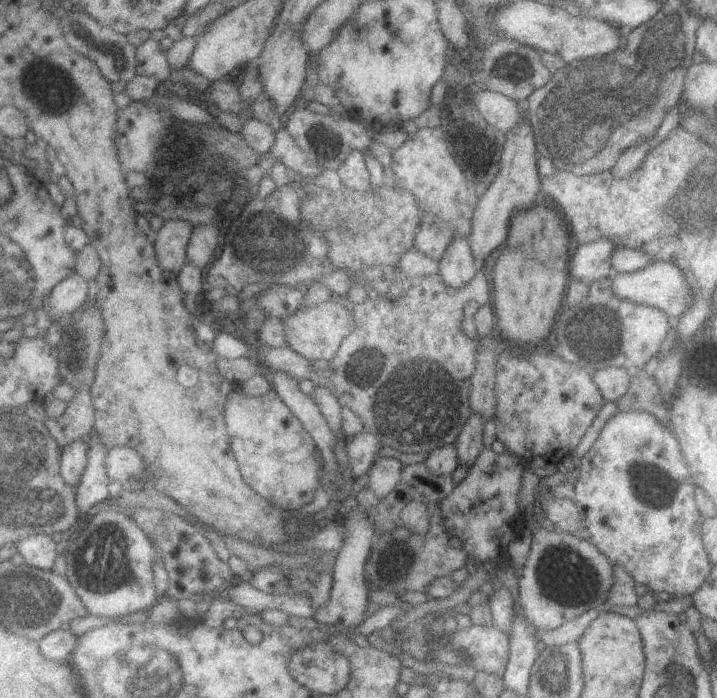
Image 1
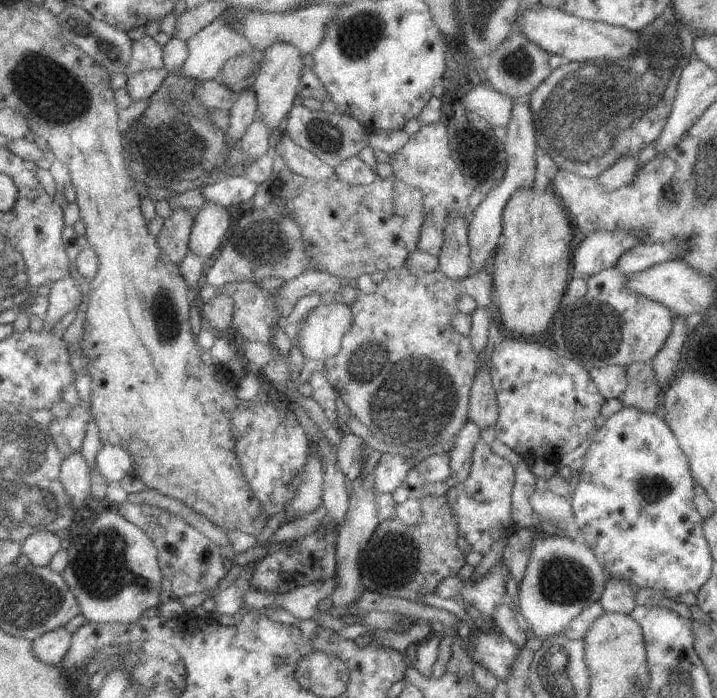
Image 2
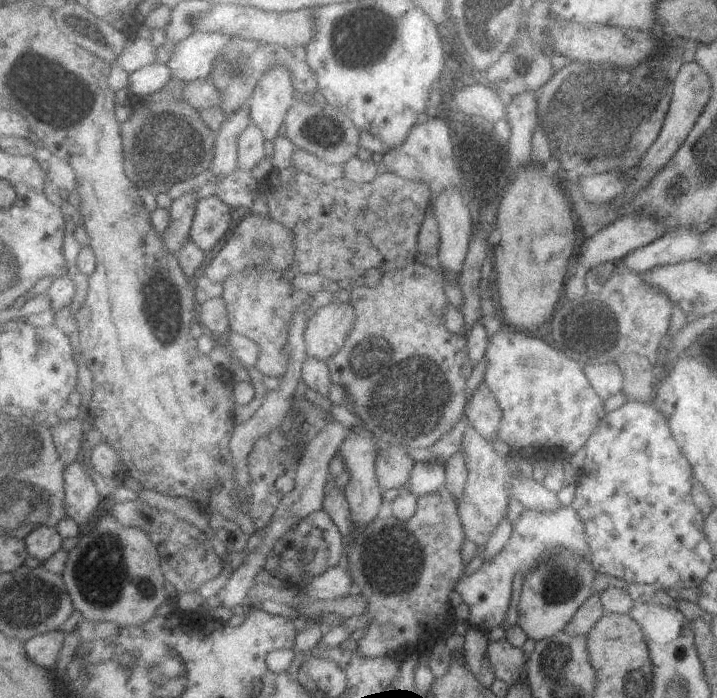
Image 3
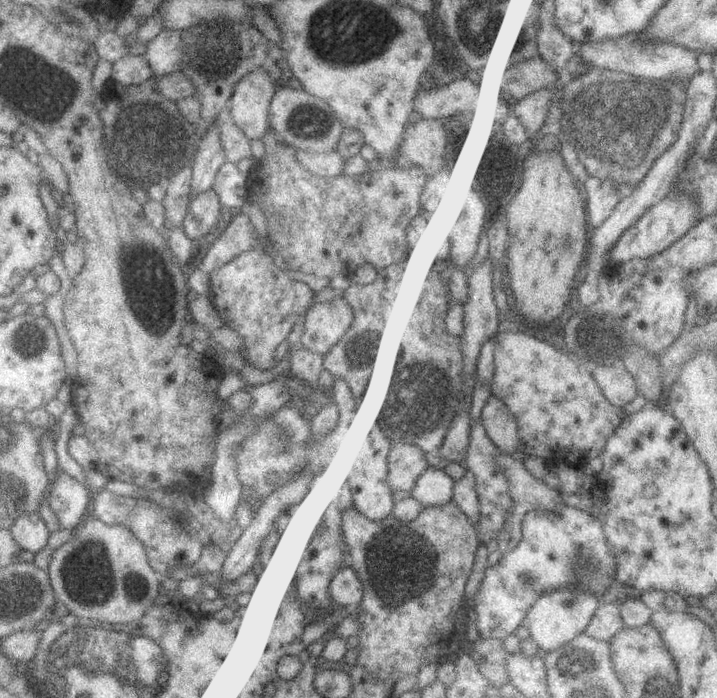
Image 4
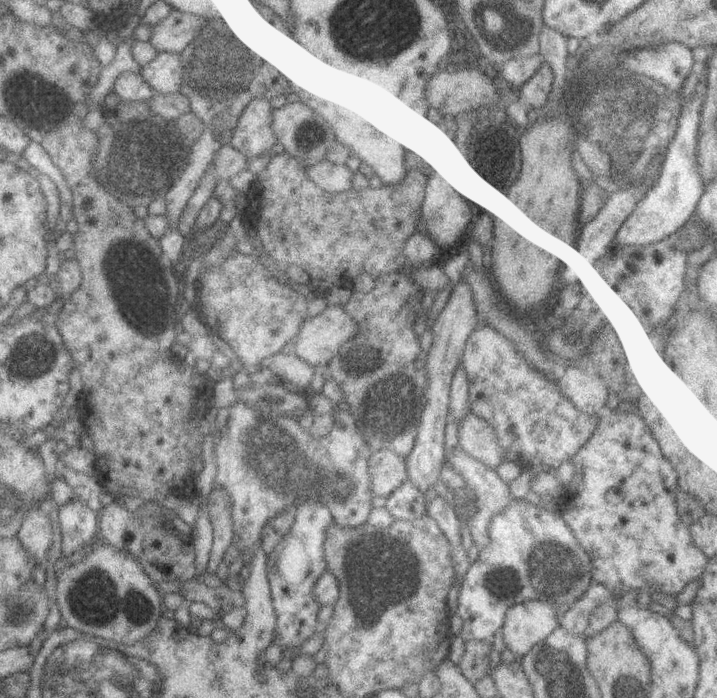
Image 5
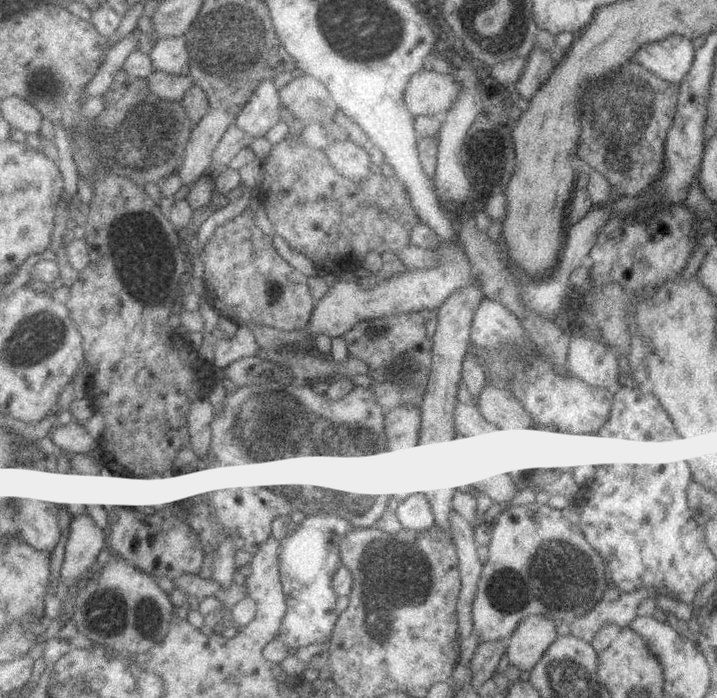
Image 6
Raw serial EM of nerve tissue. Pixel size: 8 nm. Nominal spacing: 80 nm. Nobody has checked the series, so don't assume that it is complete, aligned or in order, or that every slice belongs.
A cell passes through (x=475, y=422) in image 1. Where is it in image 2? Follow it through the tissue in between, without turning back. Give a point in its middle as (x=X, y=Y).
(x=460, y=456)

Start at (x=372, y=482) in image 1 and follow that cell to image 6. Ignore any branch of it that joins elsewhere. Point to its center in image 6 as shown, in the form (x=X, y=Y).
(x=402, y=424)

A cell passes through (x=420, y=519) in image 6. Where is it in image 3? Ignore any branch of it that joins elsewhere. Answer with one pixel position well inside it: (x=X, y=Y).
(x=426, y=476)

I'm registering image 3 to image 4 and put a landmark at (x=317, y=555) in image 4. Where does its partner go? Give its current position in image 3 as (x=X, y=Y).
(x=307, y=550)

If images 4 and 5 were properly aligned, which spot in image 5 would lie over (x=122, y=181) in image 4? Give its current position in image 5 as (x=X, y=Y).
(x=122, y=198)

